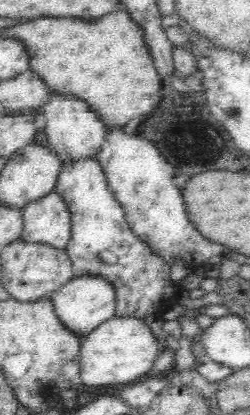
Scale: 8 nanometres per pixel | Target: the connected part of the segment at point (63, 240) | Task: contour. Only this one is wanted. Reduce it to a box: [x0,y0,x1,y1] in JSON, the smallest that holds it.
[22,190,72,249]

